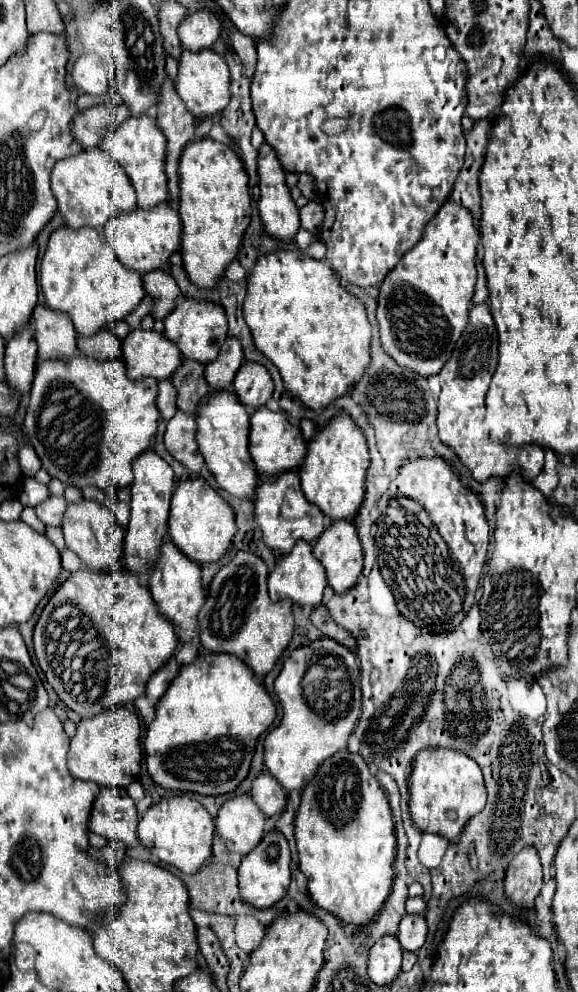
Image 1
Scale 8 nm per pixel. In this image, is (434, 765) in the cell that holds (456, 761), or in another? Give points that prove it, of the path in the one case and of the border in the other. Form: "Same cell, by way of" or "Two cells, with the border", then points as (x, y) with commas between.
Same cell, by way of (445, 763)

